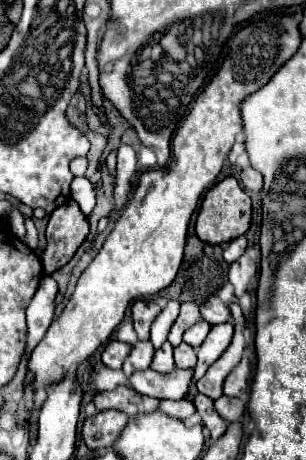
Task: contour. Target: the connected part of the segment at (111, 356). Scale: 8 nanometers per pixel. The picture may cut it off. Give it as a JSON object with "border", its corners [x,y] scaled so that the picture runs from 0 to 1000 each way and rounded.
{"border":[[[353,741],[353,750],[333,763],[333,789],[359,802],[399,802],[405,780],[425,767],[425,750],[418,746],[392,746],[392,741]]]}

